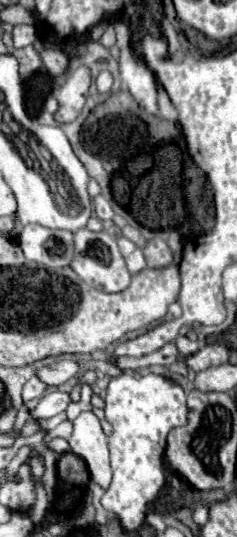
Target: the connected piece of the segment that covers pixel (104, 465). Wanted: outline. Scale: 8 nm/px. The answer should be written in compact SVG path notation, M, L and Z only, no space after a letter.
M90 411L80 413L72 423L74 433L68 441L72 453L80 455L86 461L92 481L106 489L112 481L112 467L108 453L108 437L102 431L100 419Z

